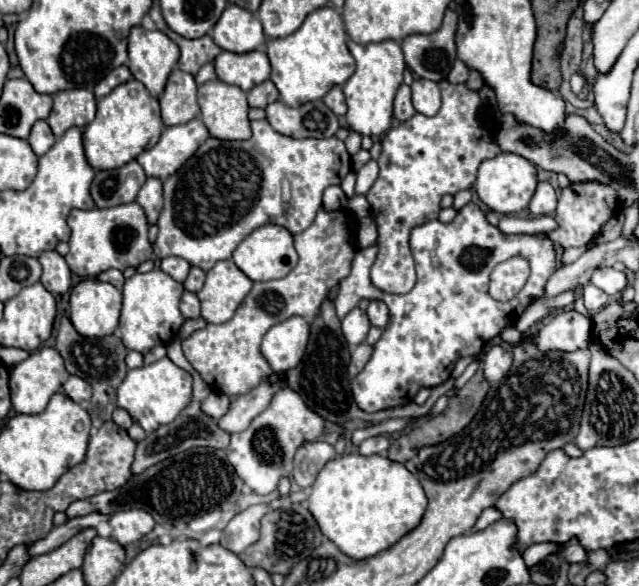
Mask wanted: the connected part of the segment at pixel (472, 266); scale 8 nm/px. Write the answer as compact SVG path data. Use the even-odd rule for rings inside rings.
M468 202L458 210L448 224L430 220L422 226L414 226L410 232L410 250L416 262L418 282L408 294L386 294L372 284L370 267L378 254L378 244L374 244L356 252L352 272L340 282L334 302L338 318L344 318L362 298L382 300L388 306L388 326L384 328L380 342L374 346L372 358L352 380L356 404L364 412L404 406L412 402L420 388L442 384L460 358L476 356L490 338L498 336L508 324L516 324L524 308L544 296L544 286L558 268L554 242L546 234L502 234L486 220L486 214L474 202ZM432 246L440 246L440 258ZM470 248L472 260L464 256ZM512 256L528 260L530 278L522 292L512 300L498 302L488 294L490 272L496 264ZM428 258L432 258L434 266Z

